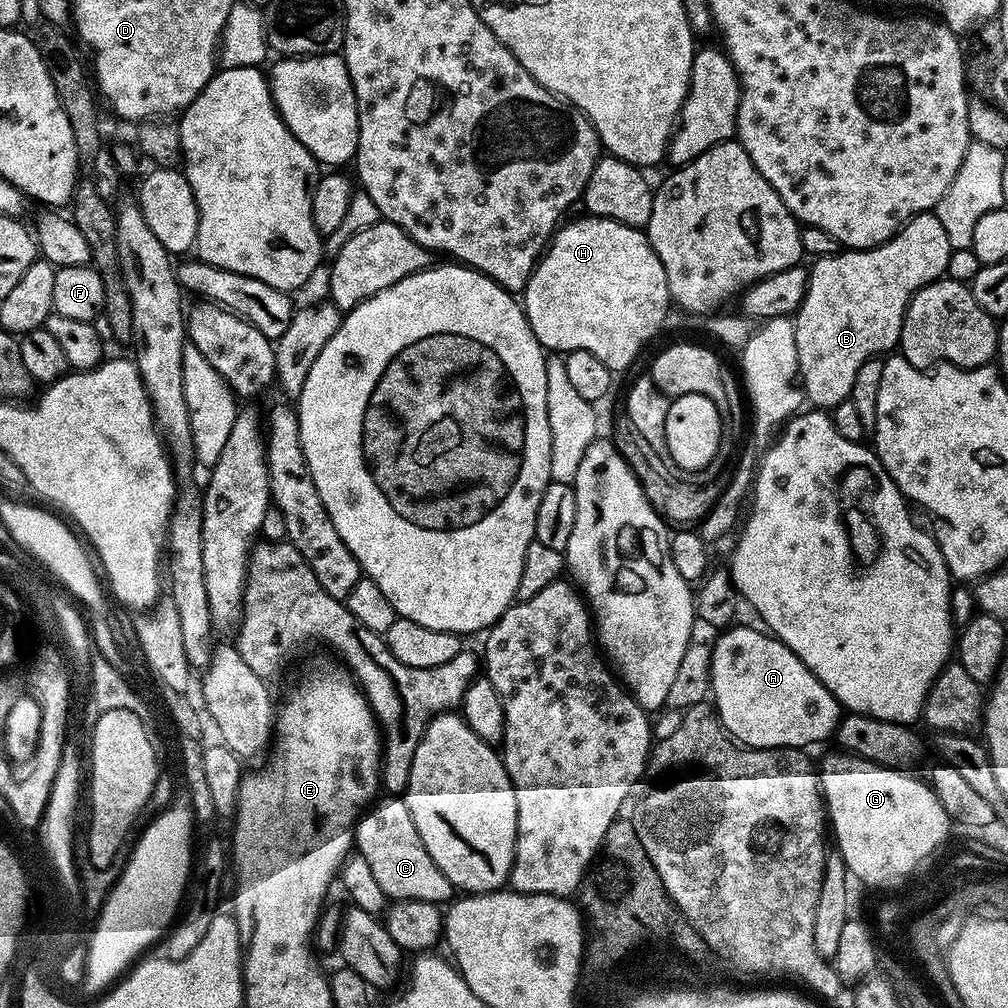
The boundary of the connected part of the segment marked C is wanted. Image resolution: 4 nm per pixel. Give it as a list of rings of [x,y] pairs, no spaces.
[[[384,799],[388,800],[381,804],[373,803],[357,819],[354,825],[355,851],[370,862],[370,870],[374,870],[374,878],[388,895],[389,901],[417,900],[447,905],[454,896],[452,883],[446,874],[442,874],[442,870],[438,870],[434,858],[430,858],[418,834],[418,826],[414,826],[414,818],[410,818],[410,810],[403,799]]]

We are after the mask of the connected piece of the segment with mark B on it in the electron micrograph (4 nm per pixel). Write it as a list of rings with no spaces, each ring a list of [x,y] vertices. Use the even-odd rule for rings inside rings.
[[[923,212],[921,216],[909,220],[896,235],[877,248],[839,250],[811,261],[806,294],[794,314],[794,334],[790,340],[798,350],[798,380],[804,389],[807,403],[813,409],[831,410],[843,400],[849,399],[858,366],[867,360],[891,353],[899,345],[902,322],[912,295],[947,273],[952,251],[954,249],[950,246],[950,238],[946,238],[942,222],[938,222],[932,212]]]

